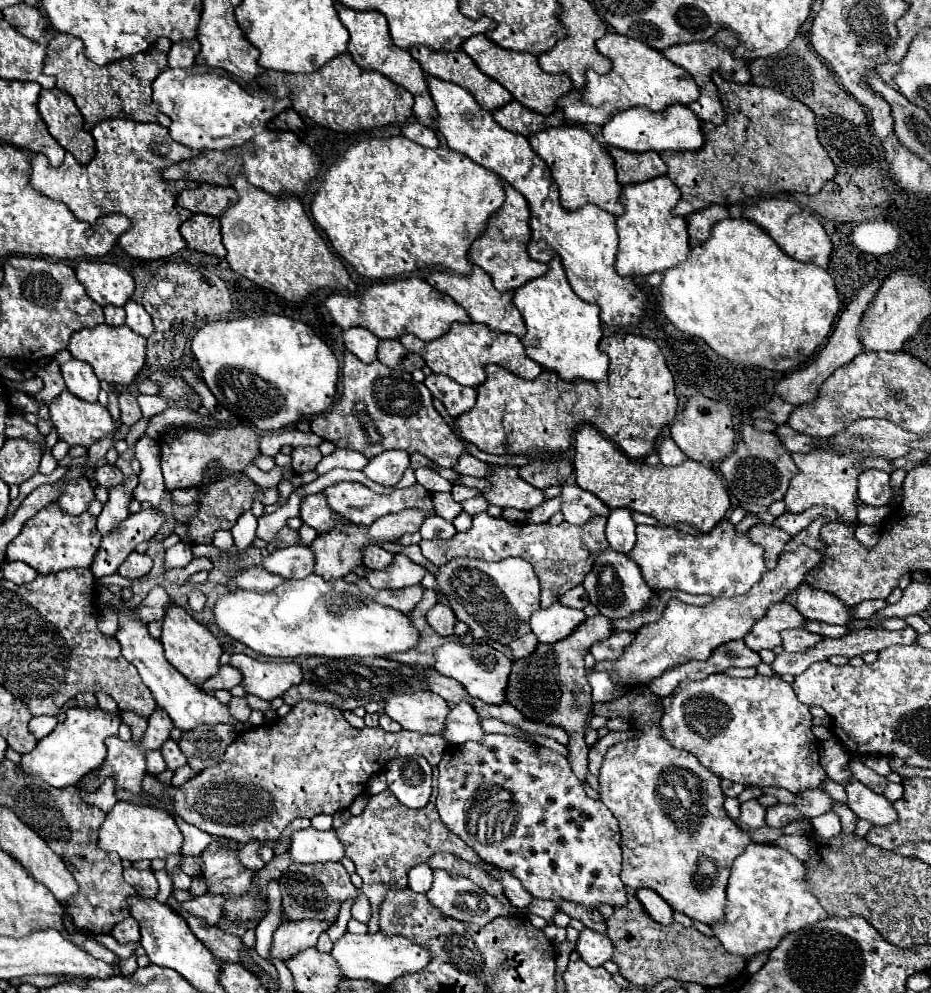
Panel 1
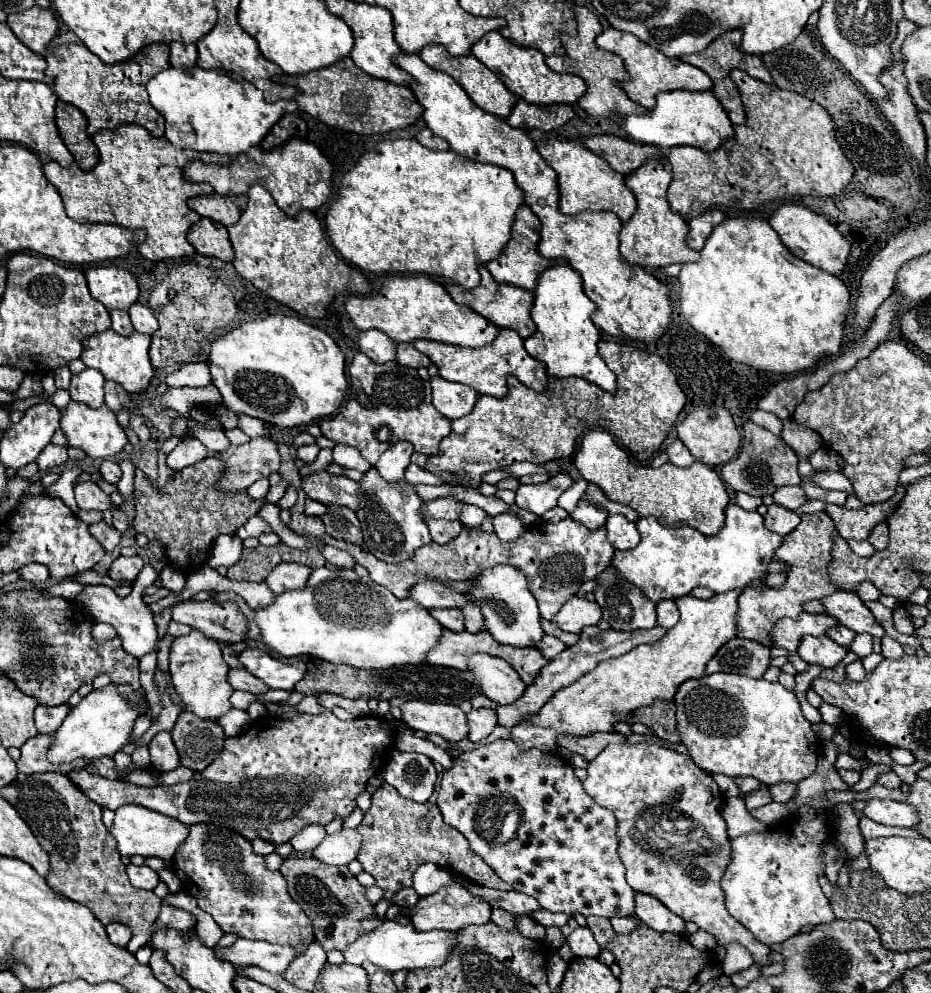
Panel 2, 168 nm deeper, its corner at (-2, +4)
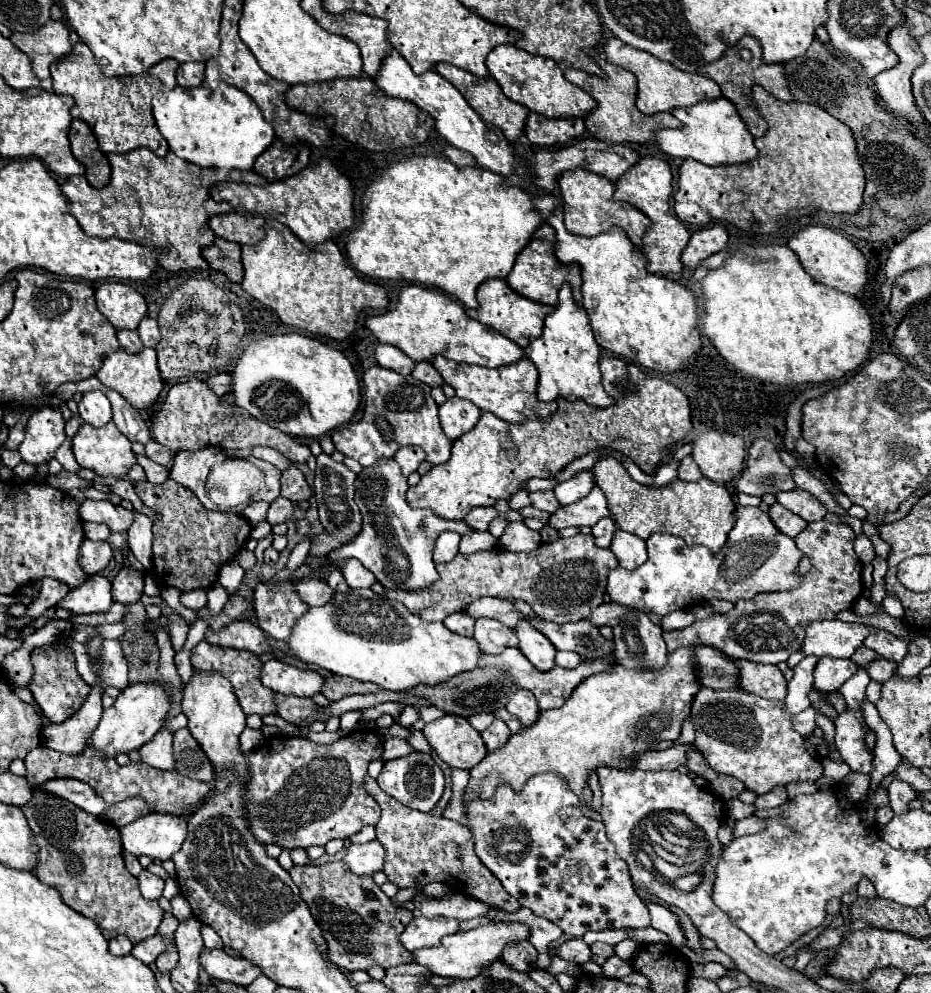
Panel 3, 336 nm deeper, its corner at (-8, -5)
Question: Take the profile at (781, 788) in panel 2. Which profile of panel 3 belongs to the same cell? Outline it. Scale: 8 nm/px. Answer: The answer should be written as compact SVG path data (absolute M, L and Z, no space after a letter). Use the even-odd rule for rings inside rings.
M798 781L798 783L788 783L786 789L788 789L788 795L790 795L790 797L796 797L796 795L800 795L800 793L814 793L814 791L818 789L818 783L816 783L816 781L812 781L812 783L802 783L802 781Z

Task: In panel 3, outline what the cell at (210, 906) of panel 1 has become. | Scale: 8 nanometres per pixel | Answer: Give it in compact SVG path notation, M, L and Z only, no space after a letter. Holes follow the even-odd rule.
M154 935L154 937L150 937L150 939L144 939L144 943L136 943L134 949L132 949L132 955L134 955L136 959L140 959L142 963L152 965L152 963L156 961L156 957L158 957L164 949L166 949L166 945L164 945L162 937Z

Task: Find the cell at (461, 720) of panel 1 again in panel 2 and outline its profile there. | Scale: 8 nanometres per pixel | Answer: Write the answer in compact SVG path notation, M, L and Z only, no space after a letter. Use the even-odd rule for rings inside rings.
M472 708L468 714L468 738L472 742L482 742L484 738L488 738L488 734L492 732L492 728L496 726L496 714L490 708Z

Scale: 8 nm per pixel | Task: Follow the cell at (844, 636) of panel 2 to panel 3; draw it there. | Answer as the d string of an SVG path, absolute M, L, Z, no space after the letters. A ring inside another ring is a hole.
M860 647L860 649L856 649L856 653L850 657L854 663L858 663L860 667L868 667L872 661L876 661L876 659L880 659L880 655L876 655L874 651L868 651L866 647Z

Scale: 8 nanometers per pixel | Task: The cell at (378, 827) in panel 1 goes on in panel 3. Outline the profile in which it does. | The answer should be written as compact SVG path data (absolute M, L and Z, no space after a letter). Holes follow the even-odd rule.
M370 775L364 777L364 789L376 799L382 809L382 819L376 825L376 839L386 849L384 873L388 875L388 881L396 883L400 889L438 881L456 893L474 897L506 913L520 909L520 903L512 895L508 895L500 881L484 867L484 863L480 863L478 855L474 853L472 833L464 825L446 817L434 817L430 813L420 813L404 807L402 803L386 795Z

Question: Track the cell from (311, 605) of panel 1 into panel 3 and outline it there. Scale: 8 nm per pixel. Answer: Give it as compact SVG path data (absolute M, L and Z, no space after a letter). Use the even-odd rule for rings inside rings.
M352 589L350 593L336 593L332 603L326 603L324 607L310 607L300 621L296 621L296 627L292 631L290 649L294 655L298 655L306 663L314 663L322 669L332 671L334 675L346 675L360 681L376 683L382 689L390 691L408 691L416 685L440 685L452 679L454 675L460 675L464 671L472 671L478 667L478 661L482 657L482 651L474 637L456 635L446 629L444 623L428 623L422 621L420 615L410 613L402 603L380 597L372 589Z

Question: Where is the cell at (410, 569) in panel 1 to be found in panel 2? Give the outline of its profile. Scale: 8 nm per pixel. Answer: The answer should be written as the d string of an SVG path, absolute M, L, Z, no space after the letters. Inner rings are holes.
M570 516L560 520L558 524L550 524L550 522L534 524L528 530L524 530L516 540L510 540L510 542L500 540L494 532L482 532L478 528L462 528L458 538L450 540L448 544L430 542L430 544L418 548L412 558L408 558L406 562L398 562L398 564L386 564L386 562L378 560L376 556L372 556L370 552L360 550L360 546L354 546L350 542L346 544L342 540L330 538L328 534L324 534L324 542L330 546L336 546L340 550L346 550L356 560L356 564L360 564L368 570L370 578L376 584L382 584L398 598L406 598L408 590L416 582L420 582L420 578L422 580L440 580L440 582L466 580L474 574L480 574L486 568L496 566L496 564L520 566L520 570L530 580L530 590L538 600L542 618L546 618L546 620L550 620L550 616L554 616L560 610L560 606L562 606L562 602L566 602L566 598L576 594L576 590L582 582L594 580L606 566L610 566L610 560L614 554L614 546L608 542L604 526L598 530L588 530L586 526L574 522Z

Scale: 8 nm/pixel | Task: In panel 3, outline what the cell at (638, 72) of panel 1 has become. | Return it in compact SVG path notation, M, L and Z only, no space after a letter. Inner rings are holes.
M610 37L604 43L602 51L604 51L608 63L618 65L622 69L628 69L638 77L636 107L646 115L654 115L654 113L660 113L660 111L672 111L672 109L678 109L678 107L692 107L692 105L696 105L704 99L718 99L722 95L720 87L714 81L710 81L710 79L706 79L698 73L684 73L684 71L676 69L674 65L656 59L650 53L644 53L640 49L626 45L618 37Z

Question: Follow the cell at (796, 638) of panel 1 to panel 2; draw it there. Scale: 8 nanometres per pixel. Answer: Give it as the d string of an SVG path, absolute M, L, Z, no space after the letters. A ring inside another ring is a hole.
M806 636L800 640L798 654L808 664L820 664L824 668L834 668L844 656L846 648L832 642L828 636Z

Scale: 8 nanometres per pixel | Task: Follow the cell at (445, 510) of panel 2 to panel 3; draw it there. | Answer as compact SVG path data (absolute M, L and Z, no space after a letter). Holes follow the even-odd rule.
M476 507L468 513L468 519L464 521L476 531L488 531L488 525L494 517L498 517L498 511L494 507Z

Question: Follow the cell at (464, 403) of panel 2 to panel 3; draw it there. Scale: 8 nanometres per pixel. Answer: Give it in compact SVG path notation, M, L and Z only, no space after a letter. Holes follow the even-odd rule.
M458 397L448 399L438 411L440 411L442 431L452 441L456 441L460 435L468 433L478 423L478 419L482 415L482 411L474 403L462 401Z

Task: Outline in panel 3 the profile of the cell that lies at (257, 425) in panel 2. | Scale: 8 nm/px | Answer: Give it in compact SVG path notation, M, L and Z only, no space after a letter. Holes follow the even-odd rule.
M290 467L288 471L282 473L280 485L282 485L280 495L286 497L286 499L290 499L290 501L306 501L312 495L312 491L310 491L310 487L308 487L302 471L296 469L296 467Z

